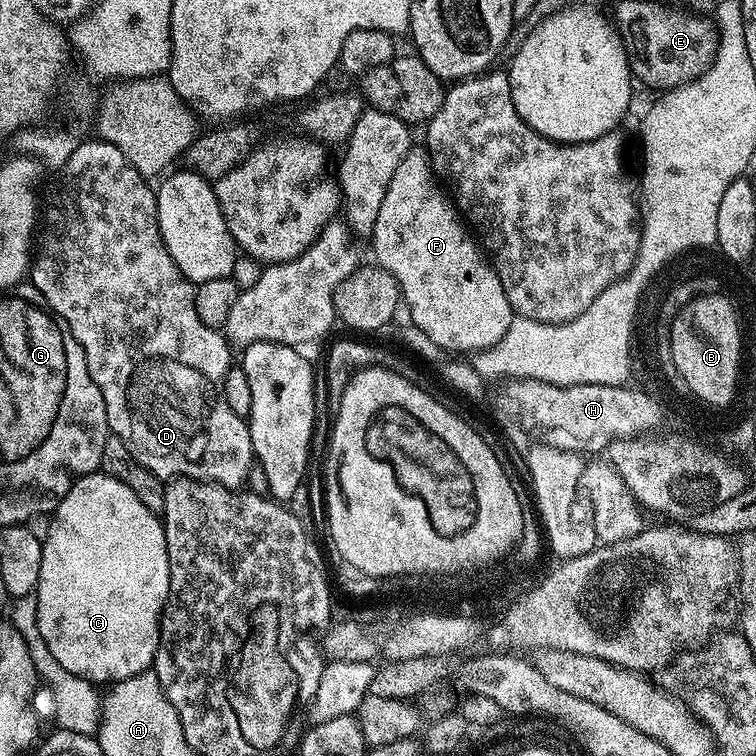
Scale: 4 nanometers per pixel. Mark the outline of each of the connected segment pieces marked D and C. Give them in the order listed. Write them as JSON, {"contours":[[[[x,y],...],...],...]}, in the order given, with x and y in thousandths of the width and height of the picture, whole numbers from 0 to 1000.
{"contours":[[[[131,183],[112,184],[107,188],[103,198],[98,198],[98,204],[87,209],[87,214],[78,226],[85,229],[85,238],[73,234],[69,247],[74,251],[74,259],[63,254],[62,271],[60,275],[57,271],[56,275],[56,300],[50,307],[50,327],[46,329],[45,343],[40,349],[40,376],[41,380],[53,385],[56,394],[61,394],[70,413],[87,426],[93,442],[98,442],[98,447],[108,458],[114,468],[114,484],[119,489],[119,500],[124,500],[130,516],[135,516],[135,526],[140,532],[140,553],[147,575],[165,582],[172,601],[177,601],[177,606],[188,611],[193,622],[198,622],[218,638],[242,632],[270,635],[274,640],[292,640],[296,646],[308,648],[316,647],[327,636],[336,604],[327,554],[310,548],[310,542],[304,542],[296,520],[299,495],[310,481],[306,466],[308,462],[298,440],[272,431],[267,421],[262,421],[262,410],[257,410],[259,377],[238,361],[230,341],[225,341],[225,331],[220,331],[209,299],[209,272],[202,245],[196,245],[200,242],[188,230],[183,230],[183,225],[177,225],[177,220],[167,209],[167,204],[156,198],[156,193]]],[[[128,622],[118,630],[107,630],[93,643],[82,664],[67,679],[63,696],[63,709],[56,716],[56,754],[50,759],[50,775],[45,784],[50,796],[50,833],[56,833],[56,844],[61,844],[61,854],[66,854],[66,865],[77,870],[77,877],[93,892],[103,892],[103,897],[118,899],[128,907],[149,907],[159,899],[175,897],[202,882],[209,849],[212,848],[212,812],[217,808],[217,799],[222,795],[225,780],[225,743],[220,728],[220,706],[213,684],[205,677],[193,675],[188,664],[183,664],[183,653],[172,648],[156,632],[139,630]]]]}

